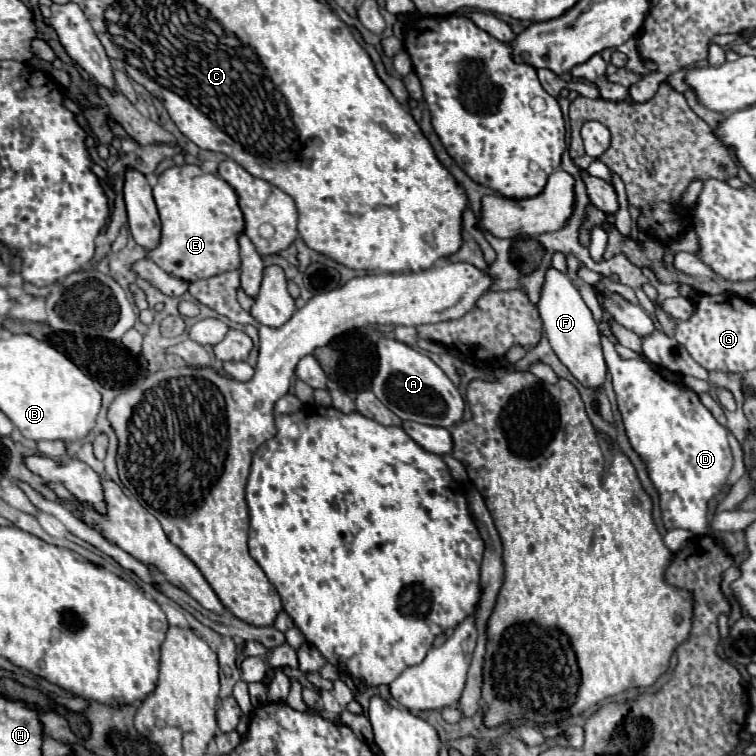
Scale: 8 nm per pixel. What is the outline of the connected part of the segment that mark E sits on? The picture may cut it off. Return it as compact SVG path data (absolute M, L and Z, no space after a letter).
M197 165L165 169L153 187L153 199L161 217L161 245L147 251L147 259L169 275L187 283L219 275L239 267L237 235L245 229L237 195L219 175L203 173Z

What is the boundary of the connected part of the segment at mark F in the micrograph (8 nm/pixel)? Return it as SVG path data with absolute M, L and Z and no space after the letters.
M549 267L545 271L545 281L543 281L541 291L539 291L537 311L539 311L541 321L543 321L543 333L549 339L549 343L551 343L555 355L561 359L561 363L583 385L587 385L591 389L601 387L605 381L607 367L605 367L605 359L601 353L599 329L597 329L597 323L595 323L589 307L581 299L577 287L573 285L573 281L565 273L561 273L553 267Z

